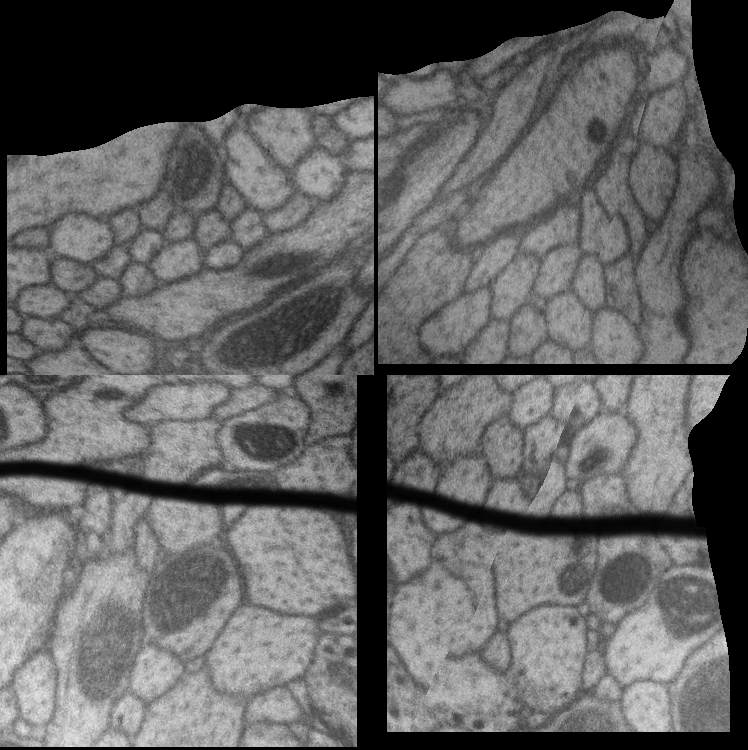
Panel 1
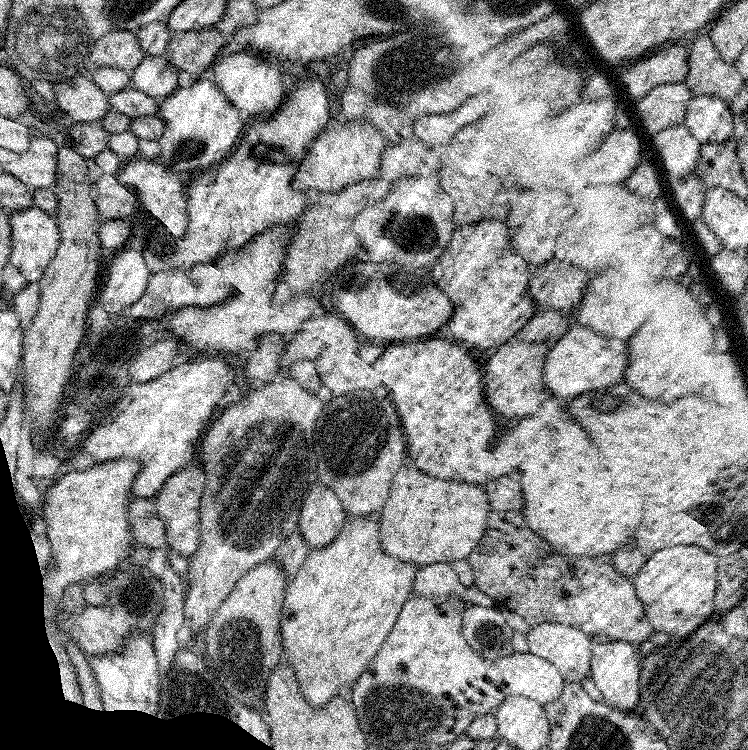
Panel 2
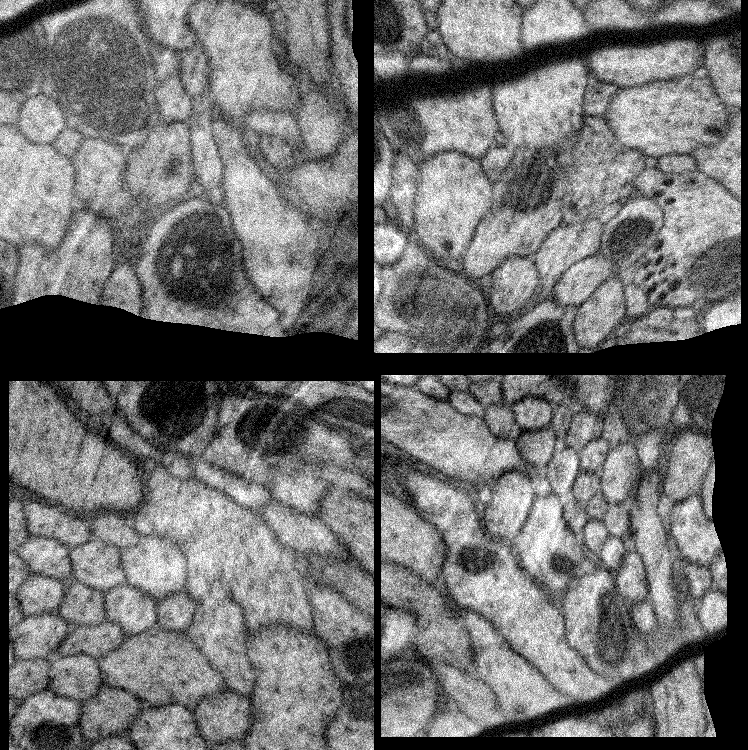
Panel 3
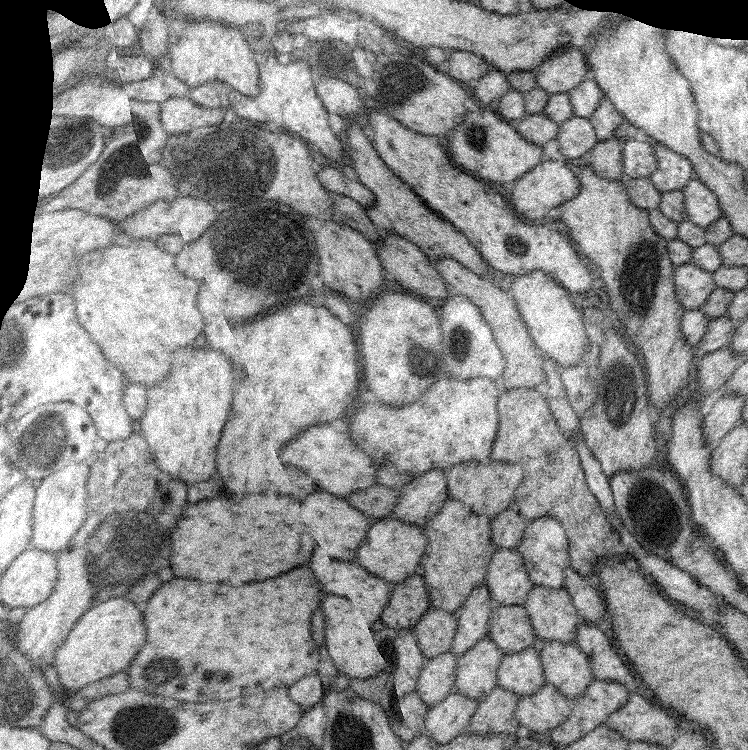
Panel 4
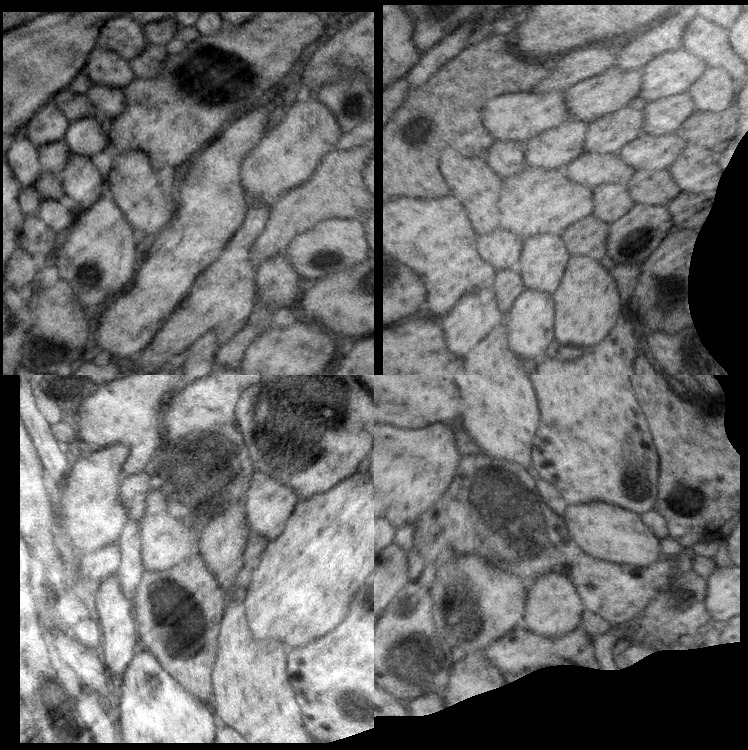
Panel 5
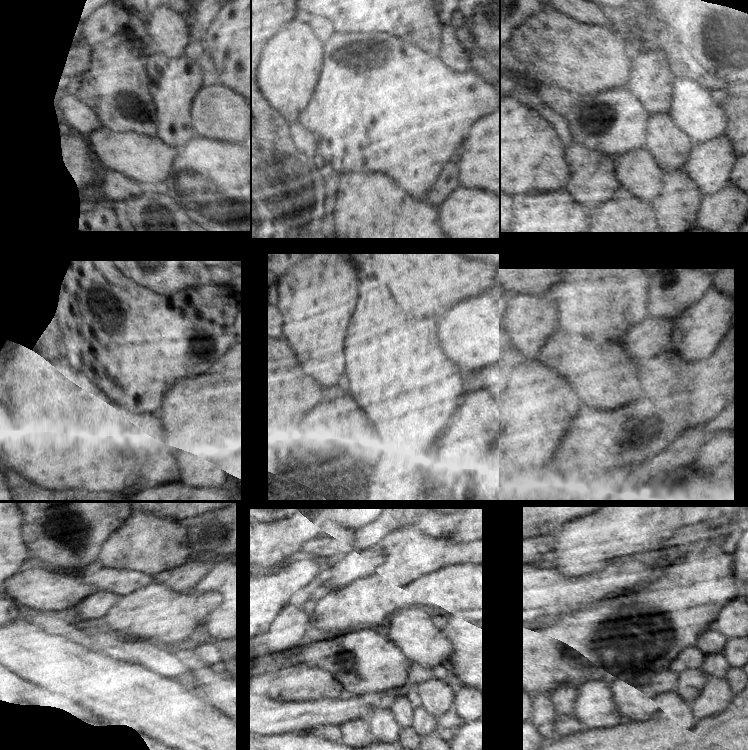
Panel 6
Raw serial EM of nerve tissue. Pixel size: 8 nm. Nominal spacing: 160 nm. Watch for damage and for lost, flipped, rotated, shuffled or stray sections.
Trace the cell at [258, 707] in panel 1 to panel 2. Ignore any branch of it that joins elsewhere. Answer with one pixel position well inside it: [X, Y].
[439, 579]

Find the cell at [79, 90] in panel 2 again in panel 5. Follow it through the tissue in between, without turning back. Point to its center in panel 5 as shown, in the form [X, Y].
[25, 160]

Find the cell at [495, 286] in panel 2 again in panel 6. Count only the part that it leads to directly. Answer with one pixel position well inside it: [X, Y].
[520, 413]

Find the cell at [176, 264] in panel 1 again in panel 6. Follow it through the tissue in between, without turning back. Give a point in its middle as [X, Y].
[738, 617]

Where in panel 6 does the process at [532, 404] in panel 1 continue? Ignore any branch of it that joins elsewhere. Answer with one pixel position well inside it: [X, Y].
[639, 175]

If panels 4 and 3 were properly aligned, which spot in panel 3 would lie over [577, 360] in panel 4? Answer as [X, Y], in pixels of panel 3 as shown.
[299, 475]

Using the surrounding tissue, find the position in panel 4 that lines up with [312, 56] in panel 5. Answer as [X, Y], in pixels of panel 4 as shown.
[636, 370]

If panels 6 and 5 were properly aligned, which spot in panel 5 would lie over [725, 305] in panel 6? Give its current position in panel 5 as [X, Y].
[570, 91]

